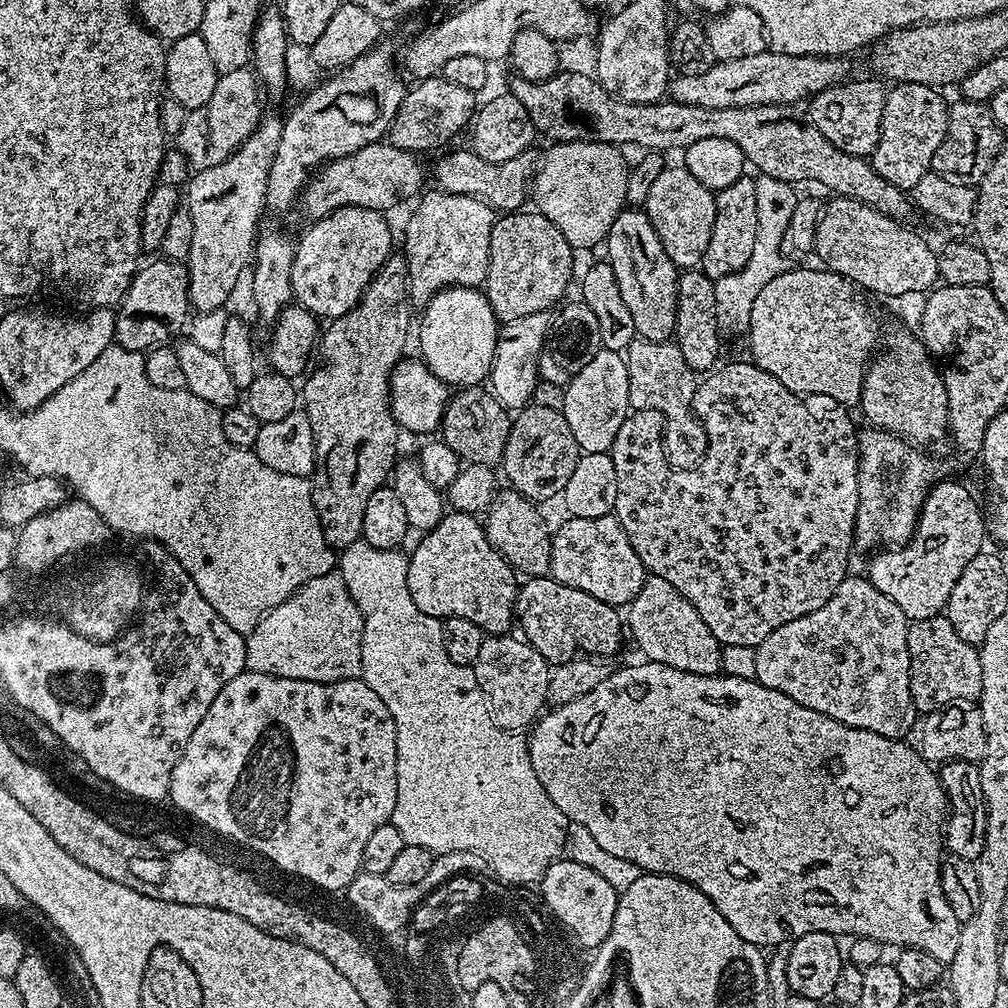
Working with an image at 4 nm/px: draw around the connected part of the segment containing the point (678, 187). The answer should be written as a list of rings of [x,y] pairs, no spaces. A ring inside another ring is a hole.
[[[665,166],[654,179],[642,208],[648,213],[670,262],[674,262],[678,270],[699,269],[706,246],[710,246],[710,230],[714,230],[716,198],[712,189],[702,186],[702,182],[698,182],[698,178],[694,178],[694,174],[687,172],[683,166]]]

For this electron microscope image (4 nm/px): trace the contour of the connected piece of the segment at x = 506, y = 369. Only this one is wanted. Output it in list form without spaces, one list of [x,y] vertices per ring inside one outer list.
[[[551,311],[538,314],[526,314],[526,318],[514,318],[514,322],[503,322],[499,325],[494,346],[494,362],[488,371],[487,387],[493,398],[503,408],[519,410],[529,403],[534,394],[534,386],[540,380],[538,358],[542,346],[552,329]]]

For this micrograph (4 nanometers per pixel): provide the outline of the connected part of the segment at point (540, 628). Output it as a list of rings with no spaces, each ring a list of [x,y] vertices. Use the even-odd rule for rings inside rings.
[[[538,576],[538,577],[530,578],[530,579],[527,579],[526,581],[523,581],[521,583],[521,586],[517,589],[517,593],[516,593],[515,617],[516,617],[518,626],[520,624],[522,628],[522,630],[520,630],[521,635],[523,636],[523,639],[527,640],[529,644],[532,644],[534,646],[534,650],[538,650],[538,654],[542,654],[542,658],[544,660],[547,660],[549,665],[552,665],[552,666],[561,664],[562,662],[570,662],[571,660],[575,660],[577,659],[577,657],[581,655],[581,653],[583,653],[583,655],[588,658],[608,658],[604,656],[610,655],[611,652],[618,651],[620,648],[620,643],[622,643],[624,640],[624,636],[626,640],[626,632],[625,632],[625,629],[622,627],[621,613],[619,616],[619,614],[616,612],[619,612],[619,611],[617,611],[617,609],[613,607],[613,605],[607,604],[606,602],[598,602],[598,598],[594,598],[593,596],[591,596],[591,594],[586,594],[586,590],[574,590],[574,586],[559,586],[558,588],[556,581],[549,578],[548,576]],[[556,592],[560,594],[560,624],[536,624],[536,619],[538,619],[539,616],[544,616],[544,615],[552,616],[555,614],[556,608],[554,605],[548,604],[548,600],[554,599],[556,596]]]

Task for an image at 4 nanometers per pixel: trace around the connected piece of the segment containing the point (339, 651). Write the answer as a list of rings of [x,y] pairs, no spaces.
[[[333,570],[322,574],[322,578],[310,578],[298,591],[282,606],[274,606],[254,626],[254,630],[247,633],[245,669],[258,674],[270,674],[282,678],[298,678],[306,682],[338,682],[339,680],[354,680],[359,677],[362,666],[362,614],[350,598],[350,590],[346,590],[346,582],[342,582],[339,571]]]

